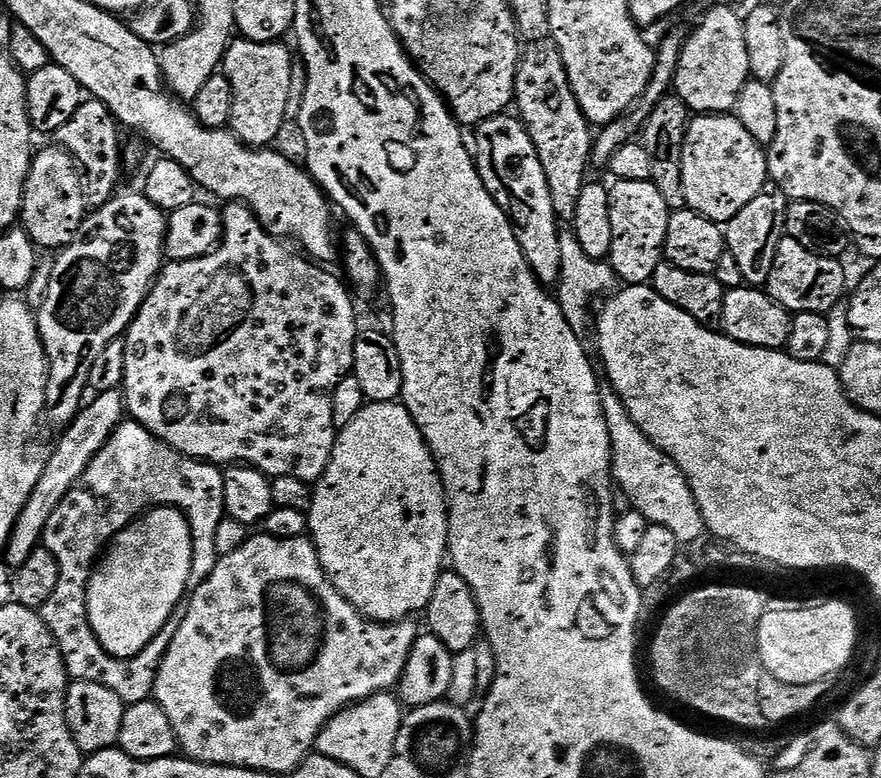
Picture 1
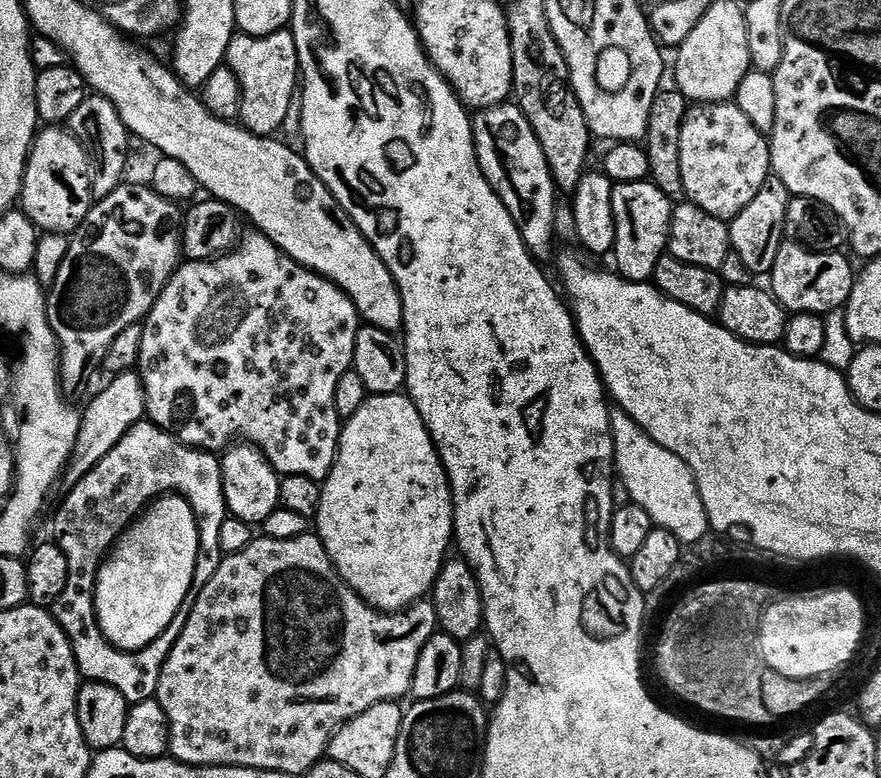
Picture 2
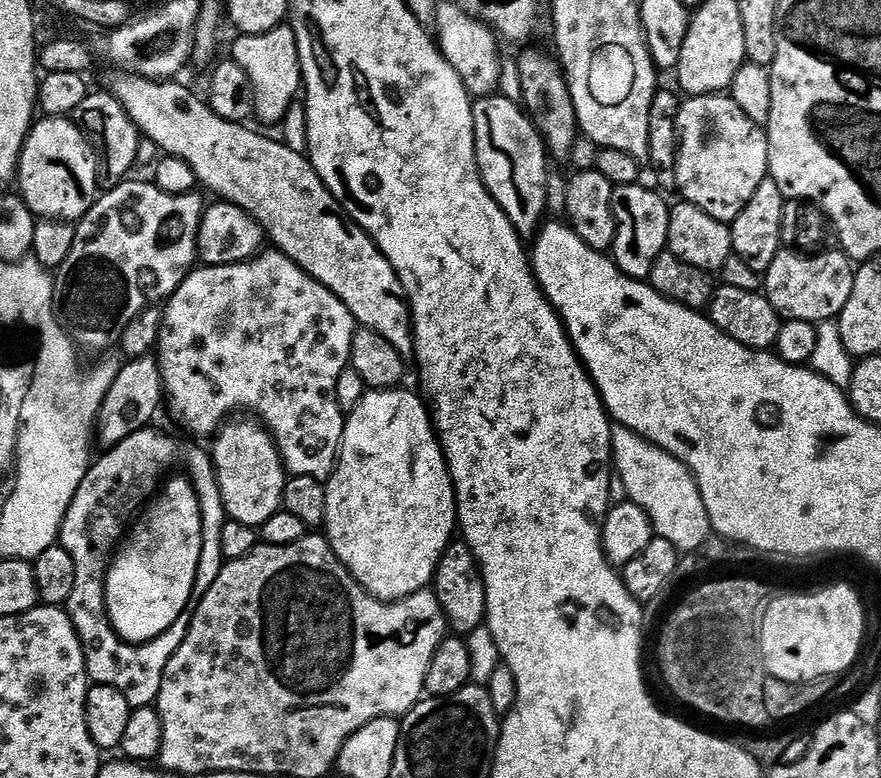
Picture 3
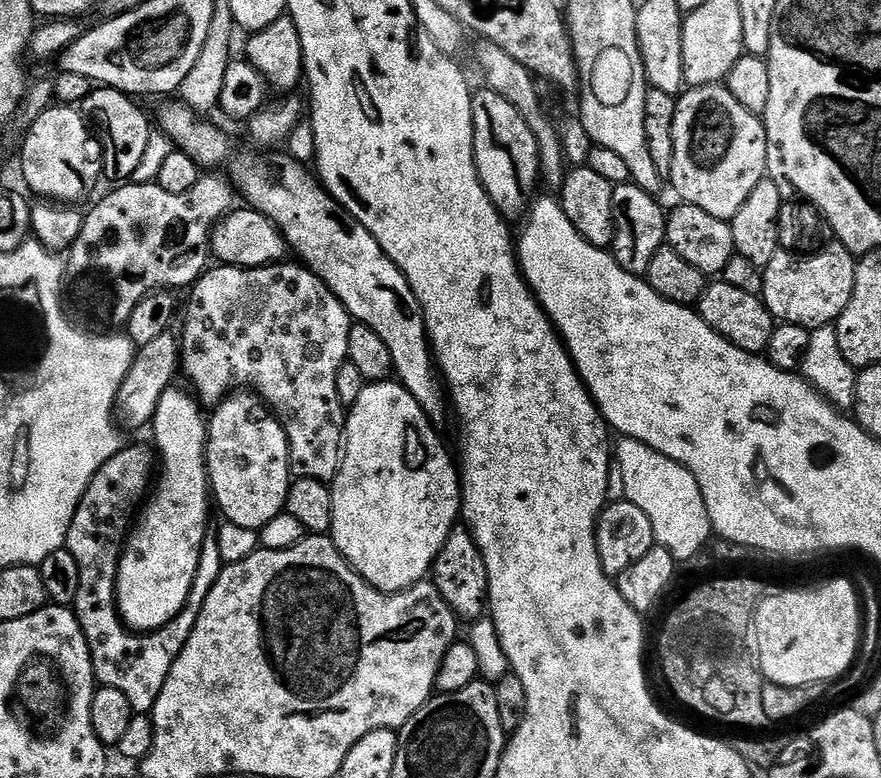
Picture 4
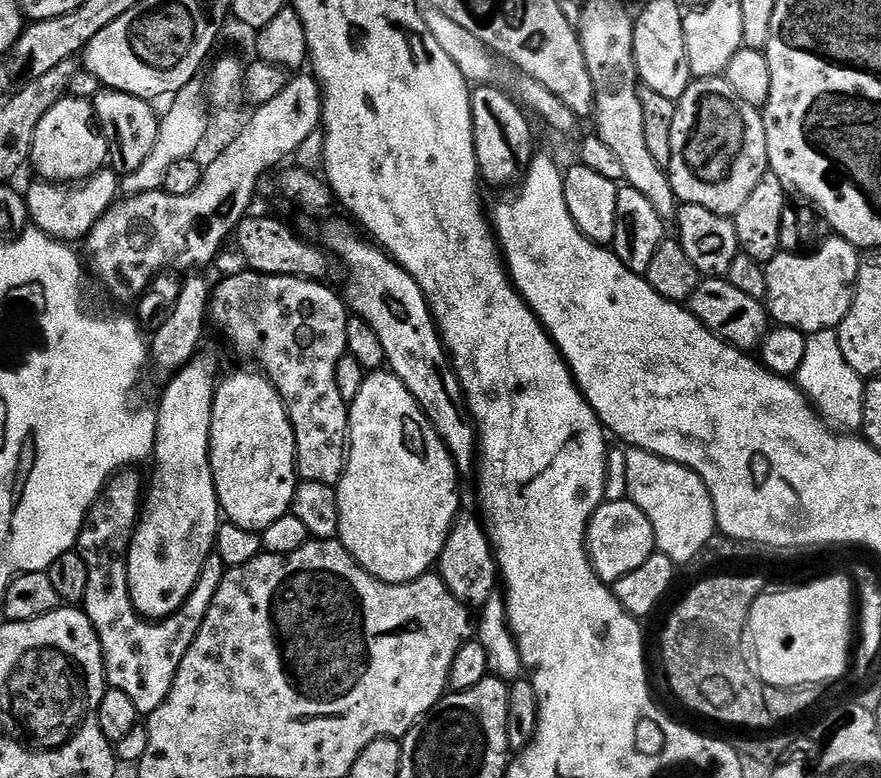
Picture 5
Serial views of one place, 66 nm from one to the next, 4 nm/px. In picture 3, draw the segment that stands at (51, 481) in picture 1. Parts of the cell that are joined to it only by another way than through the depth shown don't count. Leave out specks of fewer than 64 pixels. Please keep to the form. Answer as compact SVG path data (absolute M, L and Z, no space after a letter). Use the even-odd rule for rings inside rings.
M149 354L138 357L136 359L129 359L124 368L121 367L117 371L116 378L110 390L106 394L106 398L100 407L100 418L98 421L98 440L104 443L103 447L109 449L115 446L118 442L122 442L130 434L134 434L138 430L149 427L153 423L152 419L156 416L156 411L159 410L160 404L162 408L162 401L165 399L164 394L164 379L160 373L160 362L155 355Z

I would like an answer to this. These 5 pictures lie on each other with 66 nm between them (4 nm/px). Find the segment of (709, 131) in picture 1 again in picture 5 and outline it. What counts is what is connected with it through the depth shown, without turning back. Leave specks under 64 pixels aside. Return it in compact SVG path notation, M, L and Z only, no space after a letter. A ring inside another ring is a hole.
M706 76L693 79L688 89L682 94L680 100L675 101L675 105L674 126L670 126L670 162L666 171L668 173L668 181L672 183L672 189L674 190L677 201L680 204L706 206L706 210L714 210L714 214L718 214L719 216L735 217L736 212L742 210L746 198L750 198L750 194L754 191L754 186L758 186L758 182L762 182L764 175L770 171L768 155L766 154L766 126L764 125L761 109L750 106L750 102L745 102L734 91L734 86L730 86L727 78L721 78L719 76Z

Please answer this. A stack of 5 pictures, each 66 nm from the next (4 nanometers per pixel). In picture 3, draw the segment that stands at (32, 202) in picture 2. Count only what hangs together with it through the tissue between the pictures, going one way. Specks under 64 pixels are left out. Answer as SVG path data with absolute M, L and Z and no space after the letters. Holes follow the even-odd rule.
M47 115L37 119L28 131L18 173L19 195L23 196L33 216L79 222L95 206L101 188L102 169L96 149L75 119Z

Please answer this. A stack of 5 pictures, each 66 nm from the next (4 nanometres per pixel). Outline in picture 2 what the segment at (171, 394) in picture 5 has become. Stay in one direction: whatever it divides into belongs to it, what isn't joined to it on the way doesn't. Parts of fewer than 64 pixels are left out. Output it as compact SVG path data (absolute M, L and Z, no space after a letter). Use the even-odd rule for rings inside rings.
M169 494L160 497L159 500L153 500L152 503L128 525L128 529L117 538L116 543L112 546L111 552L108 553L104 563L101 564L98 582L96 583L96 617L100 623L101 630L104 631L105 638L108 639L109 645L111 645L113 649L122 652L139 652L140 649L146 648L150 644L157 643L157 641L163 637L160 635L171 626L172 619L174 619L176 615L178 615L177 617L181 615L182 609L185 607L186 601L189 599L190 593L192 592L192 579L194 578L199 549L200 531L198 530L198 522L196 521L196 515L190 506L190 502L186 502L184 496Z

